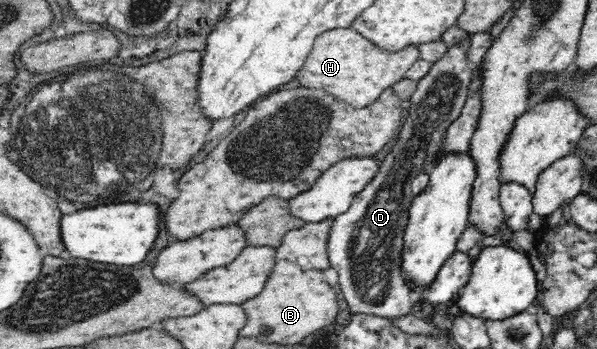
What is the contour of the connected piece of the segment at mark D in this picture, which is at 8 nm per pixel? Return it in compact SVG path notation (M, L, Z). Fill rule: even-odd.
M470 33L458 38L458 42L448 46L446 52L431 63L428 72L416 80L407 119L392 151L381 161L372 182L354 197L348 210L330 218L326 256L330 267L338 273L342 296L352 314L388 319L388 316L411 312L414 300L406 282L408 273L403 267L406 227L415 197L410 184L416 174L429 174L441 150L440 142L446 126L460 114L460 106L466 101L473 64L468 60L471 38Z

